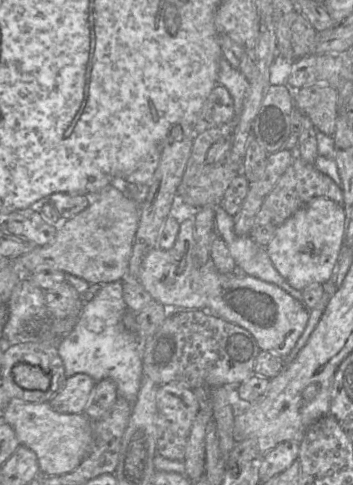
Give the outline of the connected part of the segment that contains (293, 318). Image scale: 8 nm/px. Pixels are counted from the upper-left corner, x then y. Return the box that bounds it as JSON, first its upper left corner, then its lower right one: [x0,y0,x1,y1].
[139,219,310,358]

